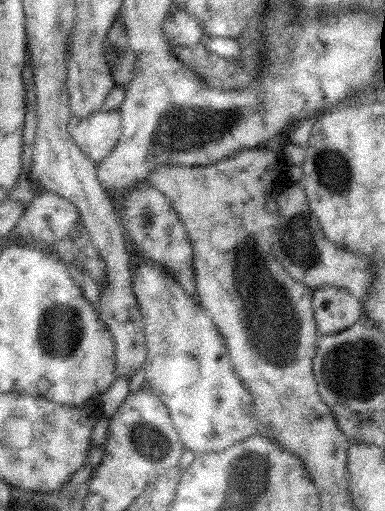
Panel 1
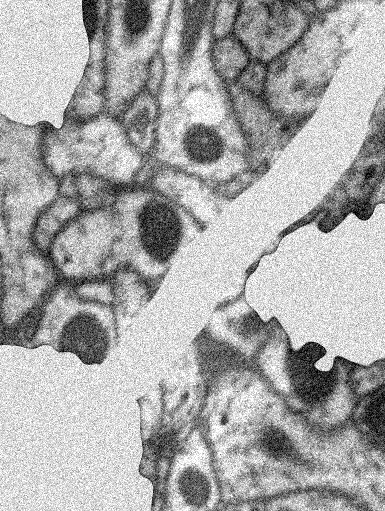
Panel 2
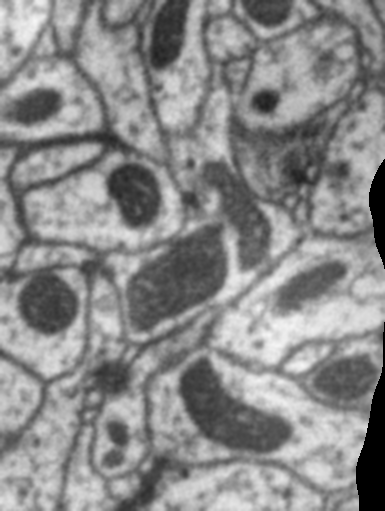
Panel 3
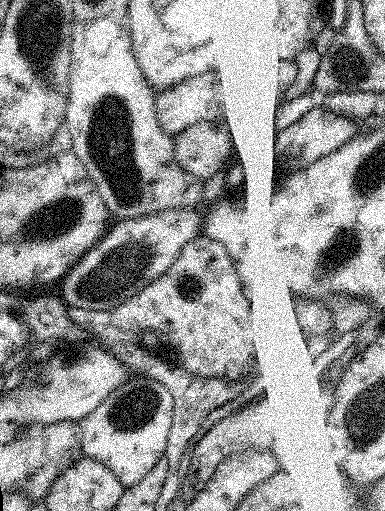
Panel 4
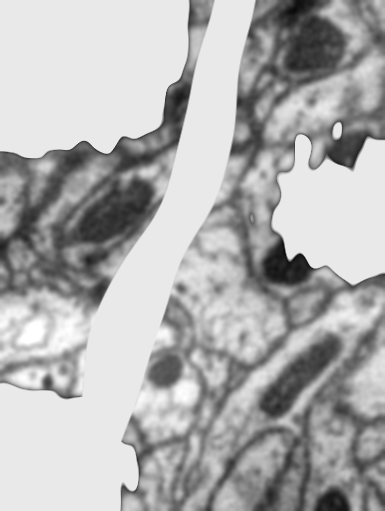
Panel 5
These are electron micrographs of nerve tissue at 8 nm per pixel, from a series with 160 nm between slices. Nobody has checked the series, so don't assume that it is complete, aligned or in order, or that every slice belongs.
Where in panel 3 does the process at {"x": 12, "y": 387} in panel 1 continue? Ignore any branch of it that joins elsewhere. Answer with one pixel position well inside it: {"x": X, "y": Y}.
{"x": 40, "y": 319}

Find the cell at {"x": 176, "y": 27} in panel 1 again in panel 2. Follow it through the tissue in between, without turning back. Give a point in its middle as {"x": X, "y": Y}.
{"x": 230, "y": 58}

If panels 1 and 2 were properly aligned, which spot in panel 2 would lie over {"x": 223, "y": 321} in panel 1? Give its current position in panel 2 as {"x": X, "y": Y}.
{"x": 266, "y": 369}

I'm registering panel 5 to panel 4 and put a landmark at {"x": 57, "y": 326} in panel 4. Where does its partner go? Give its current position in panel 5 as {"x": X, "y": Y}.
{"x": 25, "y": 277}

